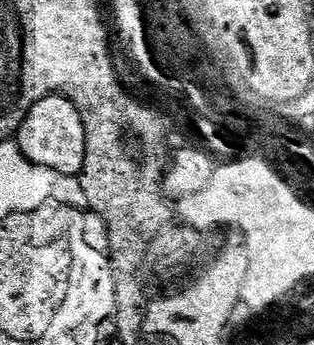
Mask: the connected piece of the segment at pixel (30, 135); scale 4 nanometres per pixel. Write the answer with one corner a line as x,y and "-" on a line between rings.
56,94
37,101
21,122
17,143
29,162
37,166
49,166
49,170
57,170
57,174
79,176
85,166
87,143
83,119
77,106
64,96

